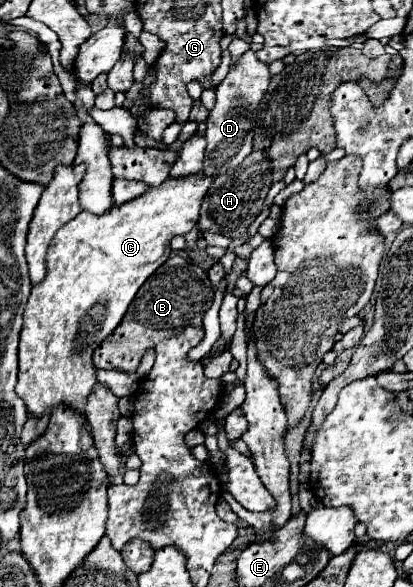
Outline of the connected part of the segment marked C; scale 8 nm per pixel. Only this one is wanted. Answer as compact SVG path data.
M204 173L178 179L168 177L162 185L148 187L146 193L138 195L136 199L110 207L110 211L104 215L82 211L52 237L46 253L46 277L42 283L32 285L32 293L24 309L24 327L20 333L16 393L26 403L28 413L42 415L42 411L60 403L84 411L86 397L96 383L96 367L92 363L94 349L118 327L144 281L170 257L172 237L176 233L186 235L194 229L200 219L202 199L212 181L214 177Z

